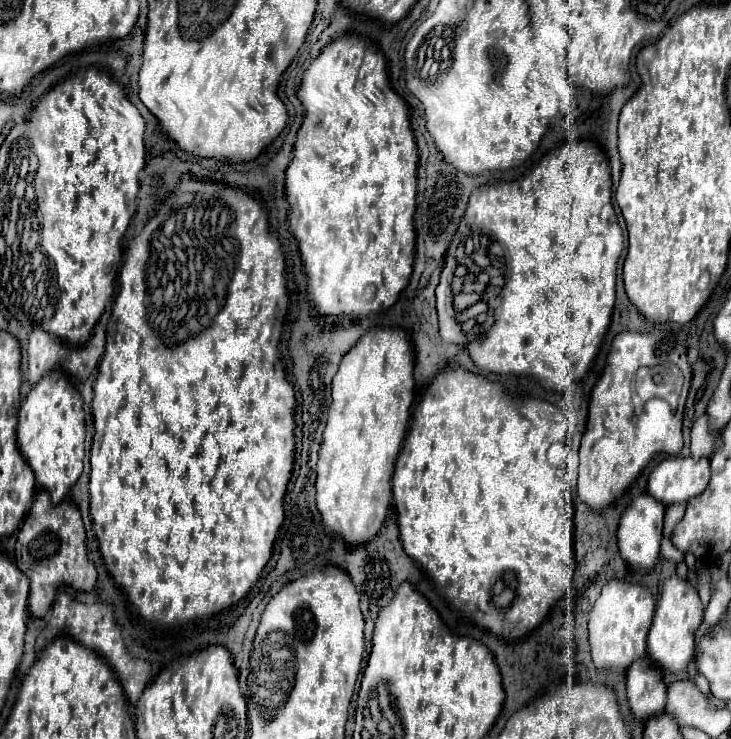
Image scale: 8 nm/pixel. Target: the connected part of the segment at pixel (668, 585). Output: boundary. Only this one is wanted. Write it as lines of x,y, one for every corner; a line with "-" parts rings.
672,576
664,582
648,634
648,656
670,672
684,672
694,658
694,632
702,624
702,602
688,580

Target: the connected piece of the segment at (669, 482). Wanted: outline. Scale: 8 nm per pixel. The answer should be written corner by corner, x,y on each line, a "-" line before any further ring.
692,456
686,458
666,458
662,460
648,478
648,494
658,498
658,502
676,504
688,502
702,494
710,480
708,458
698,462

